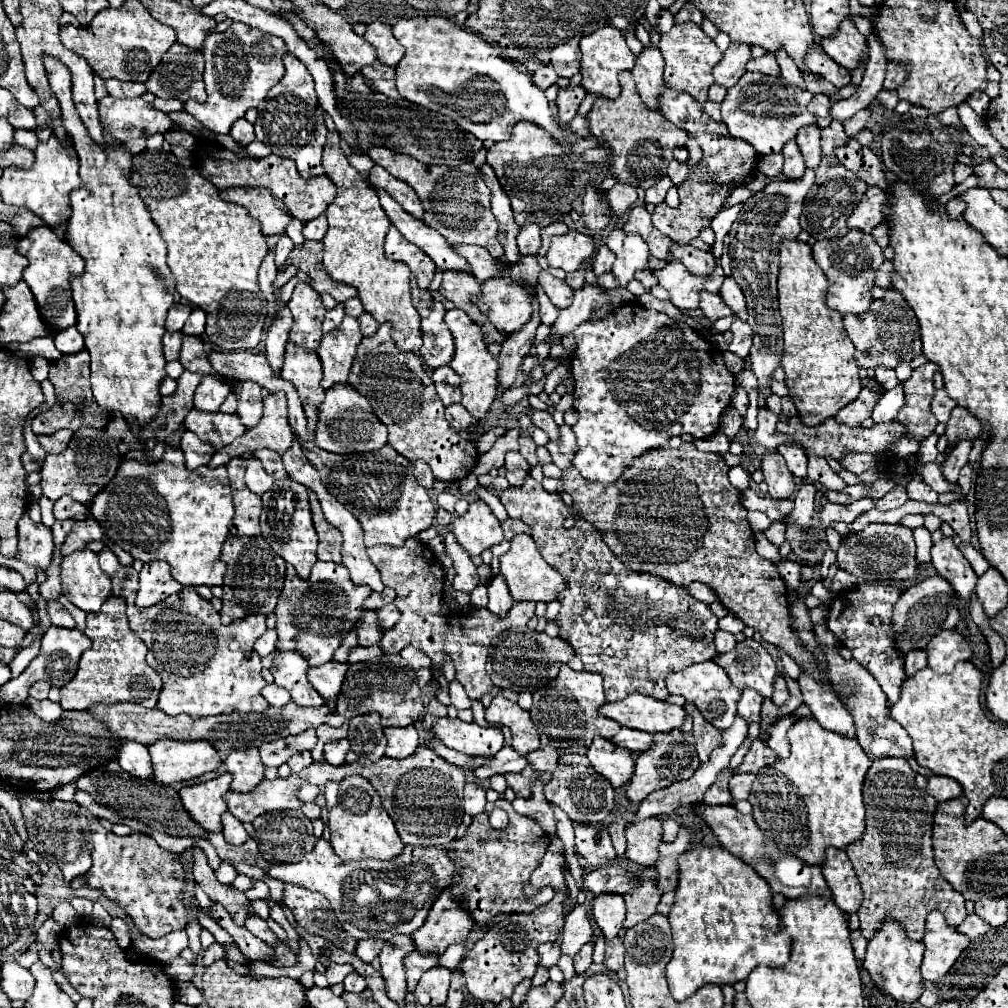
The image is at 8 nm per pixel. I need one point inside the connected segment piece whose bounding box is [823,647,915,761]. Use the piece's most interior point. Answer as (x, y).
(880, 736)

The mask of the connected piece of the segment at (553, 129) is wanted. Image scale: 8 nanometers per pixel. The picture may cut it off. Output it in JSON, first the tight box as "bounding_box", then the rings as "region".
{"bounding_box":[393,15,569,143],"region":[[[441,15],[403,19],[393,25],[393,35],[405,47],[405,57],[397,65],[397,77],[395,77],[397,91],[403,99],[451,117],[453,121],[457,121],[457,125],[461,125],[461,129],[473,133],[481,141],[497,143],[509,139],[513,125],[519,121],[531,121],[539,125],[541,129],[551,133],[551,137],[559,143],[569,141],[567,129],[561,127],[553,117],[545,93],[531,81],[527,73],[515,69],[505,57],[501,57],[497,49],[491,43],[487,43],[481,35],[461,29],[451,19],[445,19]]]}

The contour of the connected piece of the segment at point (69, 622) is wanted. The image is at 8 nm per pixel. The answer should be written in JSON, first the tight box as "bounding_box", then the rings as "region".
{"bounding_box":[47,601,75,627],"region":[[[47,601],[47,613],[49,613],[49,619],[55,627],[75,627],[73,617],[59,601]]]}

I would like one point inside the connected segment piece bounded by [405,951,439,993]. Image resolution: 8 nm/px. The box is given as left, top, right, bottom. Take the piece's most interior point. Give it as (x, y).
(417, 964)

